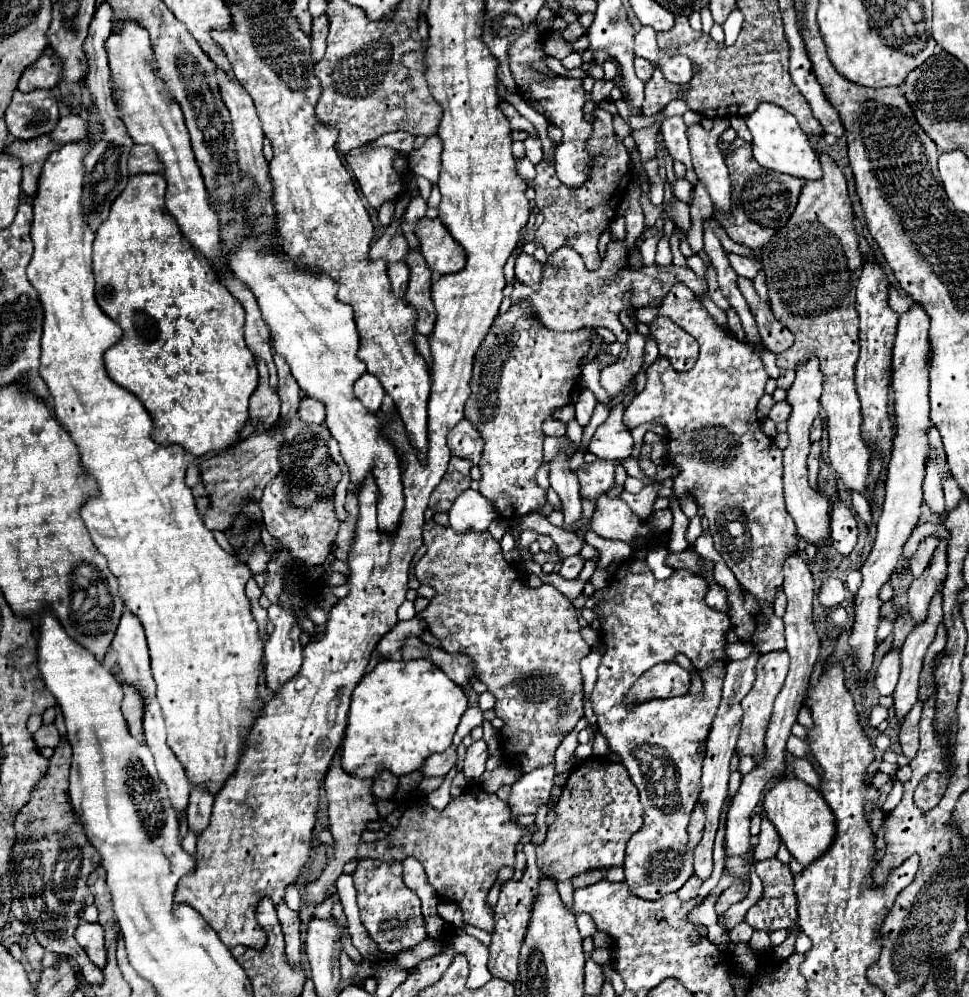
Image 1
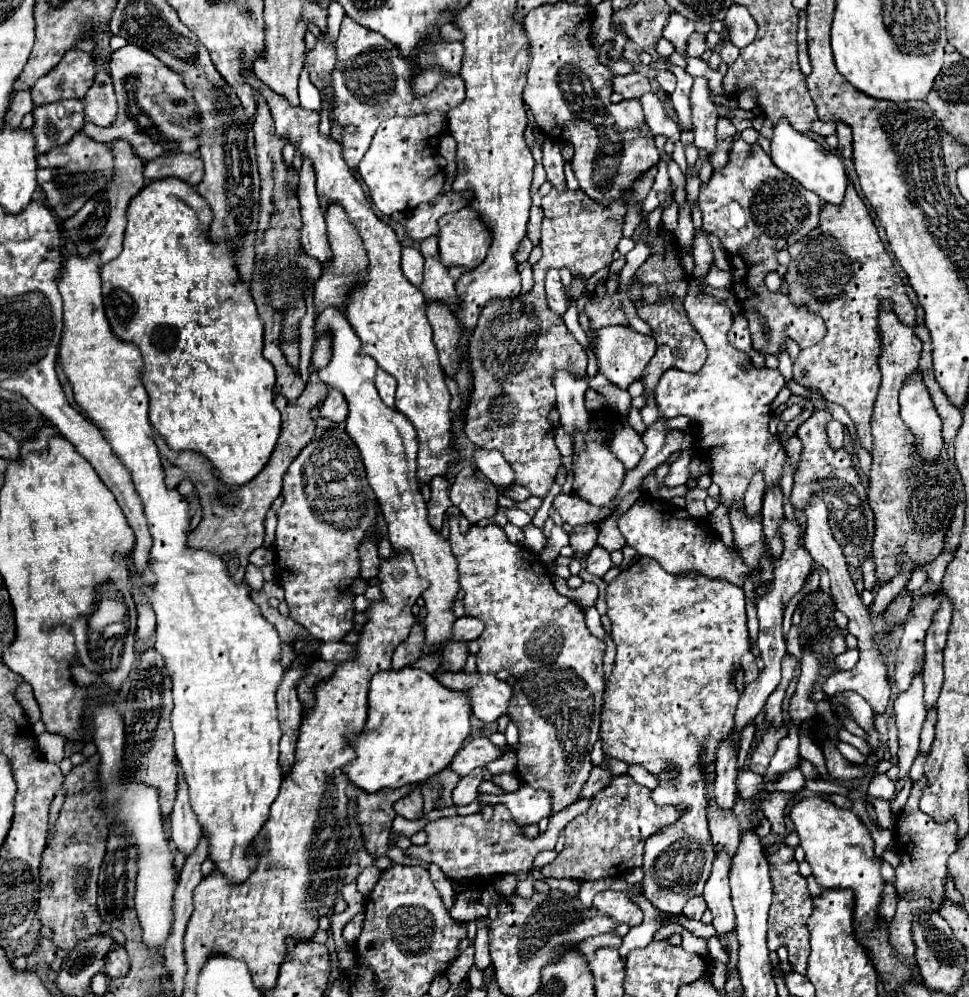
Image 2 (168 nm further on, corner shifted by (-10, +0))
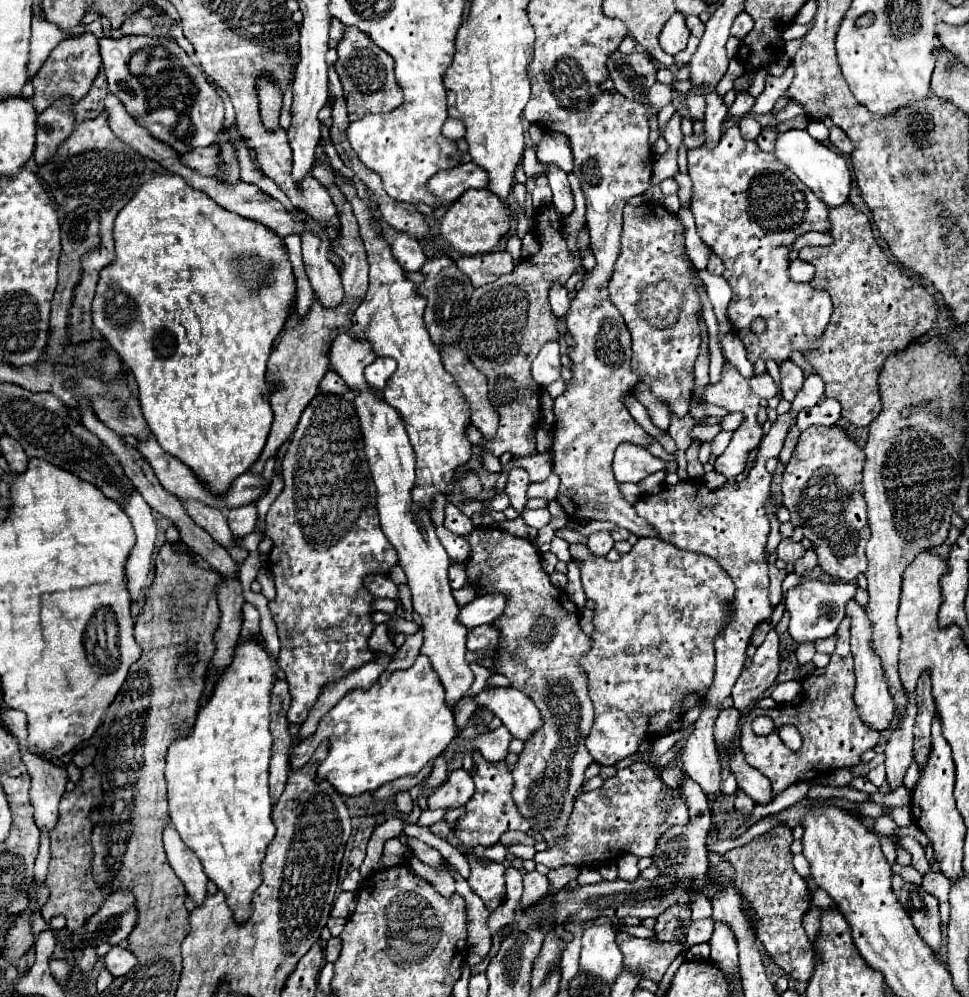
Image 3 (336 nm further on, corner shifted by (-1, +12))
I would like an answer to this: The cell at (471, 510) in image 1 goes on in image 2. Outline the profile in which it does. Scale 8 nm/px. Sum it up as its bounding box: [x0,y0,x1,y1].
[503,509,531,527]

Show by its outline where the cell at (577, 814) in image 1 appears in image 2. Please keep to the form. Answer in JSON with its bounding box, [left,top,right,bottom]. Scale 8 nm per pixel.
[541,775,681,881]

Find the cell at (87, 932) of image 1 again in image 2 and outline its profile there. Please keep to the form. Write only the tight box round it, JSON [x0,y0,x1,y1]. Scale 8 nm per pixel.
[103,945,129,979]

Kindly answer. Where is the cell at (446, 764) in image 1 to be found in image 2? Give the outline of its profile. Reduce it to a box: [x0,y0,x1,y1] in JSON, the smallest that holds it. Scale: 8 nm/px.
[451,737,503,777]

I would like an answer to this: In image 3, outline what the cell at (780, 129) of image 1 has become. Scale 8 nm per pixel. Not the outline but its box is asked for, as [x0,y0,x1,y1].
[774,129,852,207]

